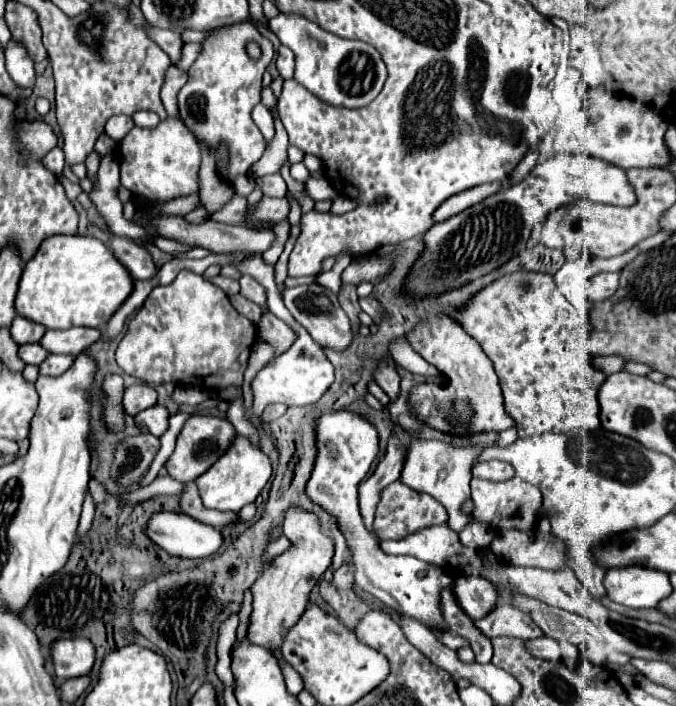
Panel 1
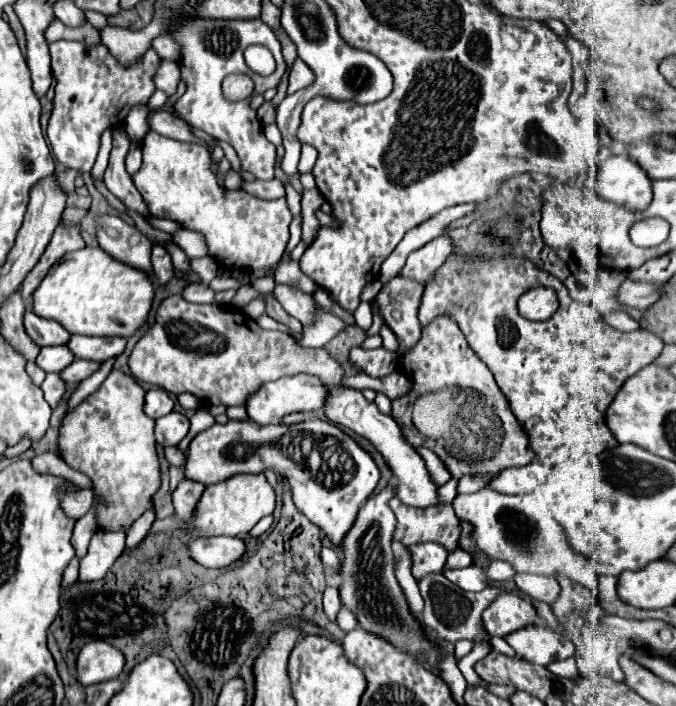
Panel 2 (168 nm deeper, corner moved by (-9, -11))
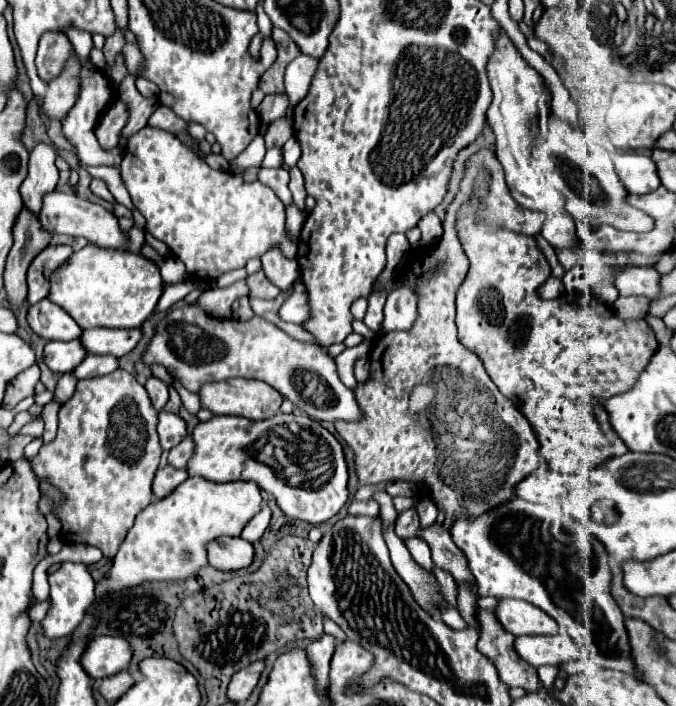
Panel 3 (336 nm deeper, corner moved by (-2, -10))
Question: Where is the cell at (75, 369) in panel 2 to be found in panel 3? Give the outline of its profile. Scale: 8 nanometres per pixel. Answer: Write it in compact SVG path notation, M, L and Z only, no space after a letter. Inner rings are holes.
M89 354L89 356L73 370L73 374L75 374L77 378L95 378L95 376L111 374L111 370L117 370L117 368L119 368L119 358Z

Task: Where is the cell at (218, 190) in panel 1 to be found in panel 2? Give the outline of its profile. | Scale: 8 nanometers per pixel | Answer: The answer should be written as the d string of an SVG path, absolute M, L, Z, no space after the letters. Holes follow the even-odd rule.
M162 61L160 71L156 73L156 79L154 79L156 89L164 91L166 95L174 95L176 87L178 87L178 81L180 81L180 67L178 67L178 63Z

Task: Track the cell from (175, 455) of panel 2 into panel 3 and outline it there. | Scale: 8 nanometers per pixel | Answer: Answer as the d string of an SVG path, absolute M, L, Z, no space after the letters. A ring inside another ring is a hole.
M187 436L181 444L177 444L175 448L171 448L171 452L169 452L169 464L175 466L175 468L187 468L187 462L193 456L193 450L195 450L193 438Z

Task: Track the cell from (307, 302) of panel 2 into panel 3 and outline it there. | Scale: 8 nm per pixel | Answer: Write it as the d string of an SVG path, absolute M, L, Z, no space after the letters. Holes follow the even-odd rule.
M279 248L267 250L265 256L261 258L261 262L263 262L263 270L265 270L267 278L275 286L279 286L281 290L287 290L299 278L299 264L297 264L297 260L285 258Z

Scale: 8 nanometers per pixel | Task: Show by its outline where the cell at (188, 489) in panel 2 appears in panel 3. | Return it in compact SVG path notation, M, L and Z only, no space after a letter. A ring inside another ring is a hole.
M165 466L165 468L159 468L157 474L155 474L155 480L153 480L153 494L157 498L165 498L175 486L179 486L181 482L185 482L189 478L187 470L179 470L179 468L173 468L173 466Z

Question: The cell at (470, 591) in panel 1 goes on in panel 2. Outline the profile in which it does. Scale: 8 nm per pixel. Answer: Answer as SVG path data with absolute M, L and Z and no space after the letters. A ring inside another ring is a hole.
M500 593L484 609L484 627L496 637L506 637L508 633L532 623L540 623L540 617L530 607L530 603L518 595Z

